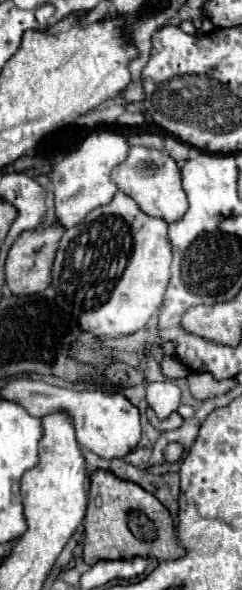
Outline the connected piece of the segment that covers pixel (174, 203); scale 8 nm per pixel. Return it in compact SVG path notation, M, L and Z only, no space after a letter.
M131 147L129 157L113 169L111 179L123 193L133 197L137 205L151 217L163 217L167 223L173 223L181 219L187 211L187 195L181 187L181 173L175 161L165 151Z

